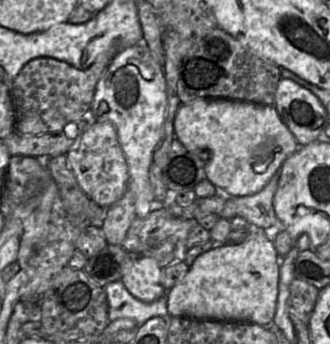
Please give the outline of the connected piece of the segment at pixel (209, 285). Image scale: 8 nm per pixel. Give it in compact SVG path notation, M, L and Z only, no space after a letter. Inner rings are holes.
M251 225L248 229L248 237L242 243L217 246L197 257L185 277L166 293L169 316L211 321L250 322L258 325L272 322L279 294L281 256L274 242L266 236L265 229Z

